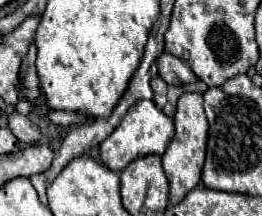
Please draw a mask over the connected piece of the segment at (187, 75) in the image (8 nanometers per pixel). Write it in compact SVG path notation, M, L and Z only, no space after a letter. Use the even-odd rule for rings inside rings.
M163 53L159 57L157 65L159 65L161 79L169 85L189 85L189 83L197 81L197 75L193 73L193 69L185 61L181 61L169 53Z

